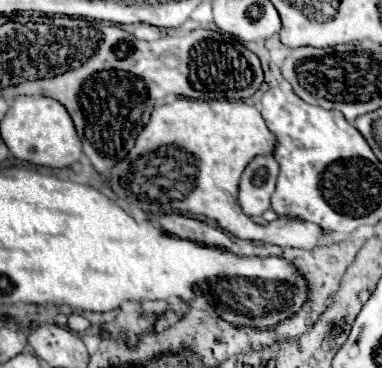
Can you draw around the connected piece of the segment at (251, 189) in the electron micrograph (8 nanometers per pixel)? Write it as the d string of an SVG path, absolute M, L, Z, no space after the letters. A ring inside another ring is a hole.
M273 156L253 158L239 182L239 206L247 216L261 216L271 208L271 194L275 190L275 180L279 174L279 164Z

